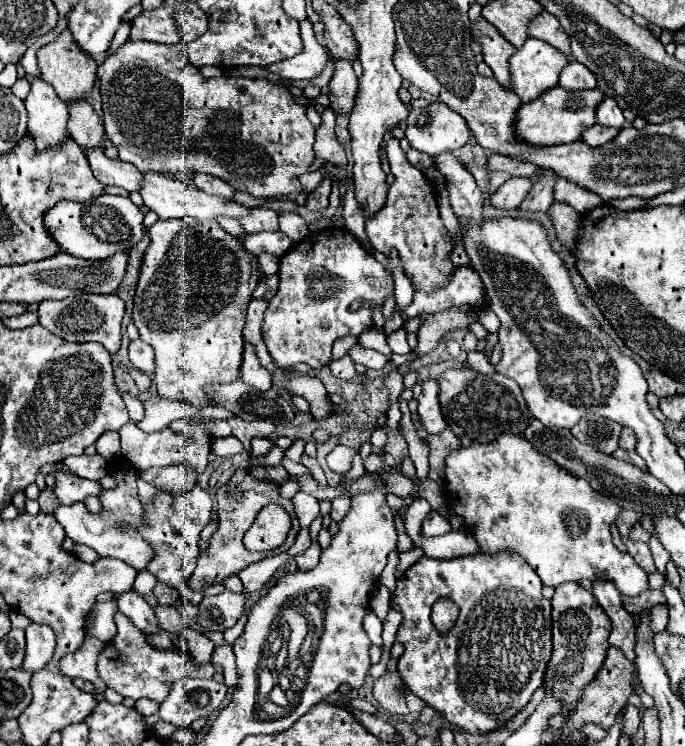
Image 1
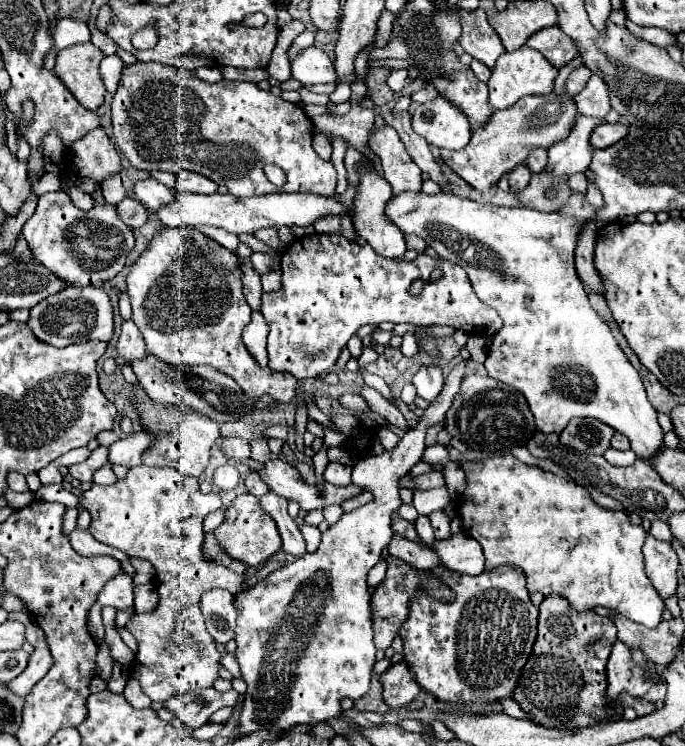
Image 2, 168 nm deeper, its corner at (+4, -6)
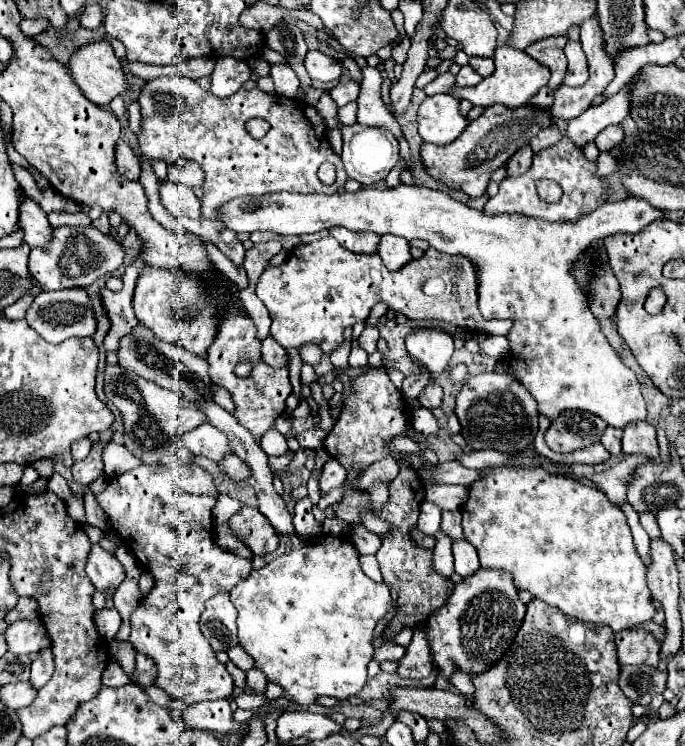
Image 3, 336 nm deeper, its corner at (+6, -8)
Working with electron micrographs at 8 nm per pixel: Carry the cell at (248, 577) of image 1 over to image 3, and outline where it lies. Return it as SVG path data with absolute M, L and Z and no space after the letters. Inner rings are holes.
M217 593L205 603L201 615L201 633L211 643L213 651L227 651L237 645L237 609L227 593Z

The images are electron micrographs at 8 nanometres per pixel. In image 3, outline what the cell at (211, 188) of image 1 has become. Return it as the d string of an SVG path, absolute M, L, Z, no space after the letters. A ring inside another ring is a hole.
M179 159L177 163L169 165L169 181L183 183L187 187L201 187L203 185L203 169L199 163L189 159Z

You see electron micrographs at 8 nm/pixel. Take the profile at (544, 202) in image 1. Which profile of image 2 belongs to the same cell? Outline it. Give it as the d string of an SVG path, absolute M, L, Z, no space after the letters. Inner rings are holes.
M579 117L565 141L555 143L547 153L545 173L553 177L571 177L573 173L583 173L591 163L591 143L589 135L599 125L599 119Z

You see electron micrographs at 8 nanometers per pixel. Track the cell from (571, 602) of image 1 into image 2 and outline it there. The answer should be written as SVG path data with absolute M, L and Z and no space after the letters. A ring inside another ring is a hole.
M545 597L539 605L537 641L513 699L537 725L545 727L579 729L603 721L607 717L605 663L615 639L617 629L609 617L601 617L595 611L575 613L563 597Z

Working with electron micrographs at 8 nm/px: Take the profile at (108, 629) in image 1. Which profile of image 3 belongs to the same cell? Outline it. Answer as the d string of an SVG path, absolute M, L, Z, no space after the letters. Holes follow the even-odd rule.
M137 653L137 663L135 663L135 679L137 679L137 683L141 683L143 687L151 687L155 683L155 675L157 675L155 663L149 657Z

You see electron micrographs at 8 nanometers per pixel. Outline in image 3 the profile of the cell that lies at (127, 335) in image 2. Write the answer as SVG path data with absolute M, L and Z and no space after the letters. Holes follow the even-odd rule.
M137 257L135 263L125 269L125 275L123 275L125 285L121 291L111 291L107 287L99 289L101 303L111 321L109 333L103 339L103 347L107 351L117 351L119 339L123 335L129 335L129 331L133 331L137 325L137 317L133 315L133 291L135 291L135 283L137 283L137 277L141 275L141 271L143 271L143 263Z

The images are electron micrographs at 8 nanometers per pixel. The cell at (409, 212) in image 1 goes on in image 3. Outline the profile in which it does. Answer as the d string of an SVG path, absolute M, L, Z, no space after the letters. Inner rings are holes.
M363 65L361 73L363 73L363 81L361 81L361 93L357 99L357 105L359 105L357 121L367 127L385 127L385 129L393 131L393 135L399 139L403 135L401 127L381 101L381 91L379 91L381 73L379 73L379 69L371 67L371 65Z

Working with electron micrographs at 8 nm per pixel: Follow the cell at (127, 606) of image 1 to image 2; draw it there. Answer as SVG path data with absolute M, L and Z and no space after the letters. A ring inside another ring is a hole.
M125 573L107 581L103 591L99 593L99 605L111 605L117 611L133 609L133 581Z

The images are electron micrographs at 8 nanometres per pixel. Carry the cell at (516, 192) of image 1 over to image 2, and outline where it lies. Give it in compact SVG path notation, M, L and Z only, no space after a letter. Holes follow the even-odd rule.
M527 165L515 167L511 173L507 173L507 177L509 177L509 187L513 193L517 193L519 189L525 189L527 183L531 181L531 173L529 173Z

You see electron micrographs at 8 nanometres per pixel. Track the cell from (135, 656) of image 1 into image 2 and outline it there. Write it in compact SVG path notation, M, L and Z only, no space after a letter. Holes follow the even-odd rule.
M139 465L139 467L131 469L123 481L117 481L115 485L105 487L105 485L97 485L97 483L93 483L91 489L87 489L87 491L79 497L79 503L81 503L81 505L91 513L91 517L93 517L93 521L91 521L91 529L89 529L89 531L91 531L91 535L93 535L97 541L101 541L101 543L105 543L105 545L111 545L111 547L117 547L117 549L121 549L121 551L123 551L125 555L129 555L129 557L147 559L147 561L155 567L155 581L159 583L159 585L157 585L157 593L159 593L159 605L157 605L157 609L151 611L151 613L139 615L139 617L135 617L133 621L129 621L129 623L125 625L125 627L135 635L135 639L137 639L137 647L139 647L137 653L135 653L135 668L131 667L129 677L135 679L135 681L139 681L139 685L143 687L143 693L145 693L151 701L165 701L165 699L169 699L169 697L171 697L173 693L177 693L177 691L191 691L191 689L211 687L213 681L219 677L219 675L217 675L217 669L219 669L221 653L215 649L215 643L213 643L211 635L205 631L203 617L201 617L201 611L199 611L199 599L201 599L201 595L203 595L205 591L215 589L215 587L219 587L219 589L227 589L227 591L231 591L231 593L239 593L239 591L243 589L243 585L245 585L243 575L233 573L233 571L229 571L227 567L223 567L223 565L219 565L219 563L209 563L209 561L205 561L205 559L203 559L203 553L201 553L201 545L203 545L203 529L201 529L201 527L203 527L203 519L205 519L211 511L217 511L217 509L223 505L221 499L219 499L219 495L215 495L215 493L203 495L201 489L199 489L197 479L195 479L195 477L187 477L187 475L181 475L177 469L171 469L171 467L155 469L155 467Z

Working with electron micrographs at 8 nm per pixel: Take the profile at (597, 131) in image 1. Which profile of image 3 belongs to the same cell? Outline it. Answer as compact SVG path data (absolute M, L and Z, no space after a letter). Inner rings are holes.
M609 125L605 127L597 137L595 143L599 147L599 151L611 151L613 147L617 147L623 141L623 129L621 125Z

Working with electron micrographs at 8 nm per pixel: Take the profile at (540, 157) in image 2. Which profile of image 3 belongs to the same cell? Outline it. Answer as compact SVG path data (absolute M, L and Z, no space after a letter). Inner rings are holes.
M551 125L551 127L547 127L547 129L541 129L541 131L537 133L537 137L531 139L531 147L533 147L535 153L539 153L541 149L547 149L547 147L555 145L561 137L563 137L563 135L559 133L559 129L557 129L555 125Z

